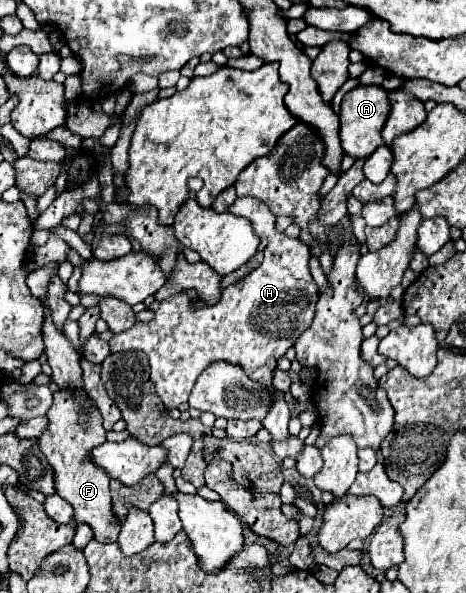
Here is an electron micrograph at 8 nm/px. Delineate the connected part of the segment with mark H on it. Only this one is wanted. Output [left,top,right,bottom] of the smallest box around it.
[109,198,319,408]

